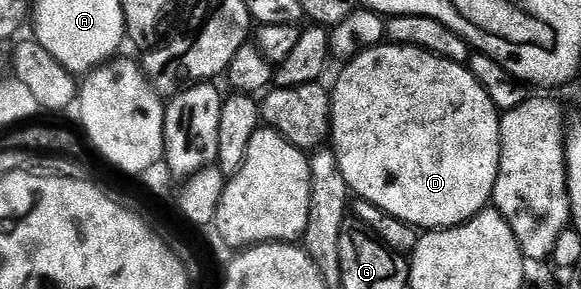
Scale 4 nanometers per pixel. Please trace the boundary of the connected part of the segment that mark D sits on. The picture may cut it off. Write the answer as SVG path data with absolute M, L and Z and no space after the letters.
M383 43L364 50L357 57L351 57L345 62L343 69L346 70L339 75L334 89L332 85L330 106L332 148L338 157L340 171L355 198L376 203L376 207L388 211L388 215L396 215L396 219L407 221L409 225L422 231L450 229L454 225L462 225L491 204L500 167L500 111L466 65L457 65L456 62L438 57L427 49L413 49L410 45Z

